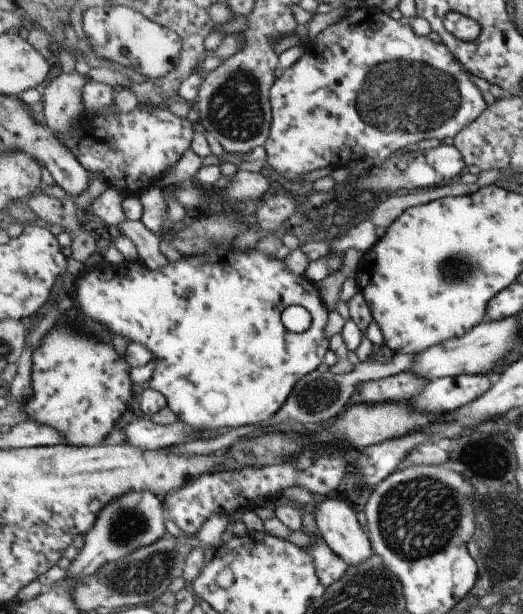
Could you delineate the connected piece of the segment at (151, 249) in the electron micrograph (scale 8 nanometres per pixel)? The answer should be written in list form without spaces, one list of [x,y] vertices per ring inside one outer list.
[[[128,219],[118,223],[116,227],[131,240],[137,251],[137,258],[145,261],[153,271],[171,265],[169,259],[159,251],[160,237],[150,231],[141,220]]]

